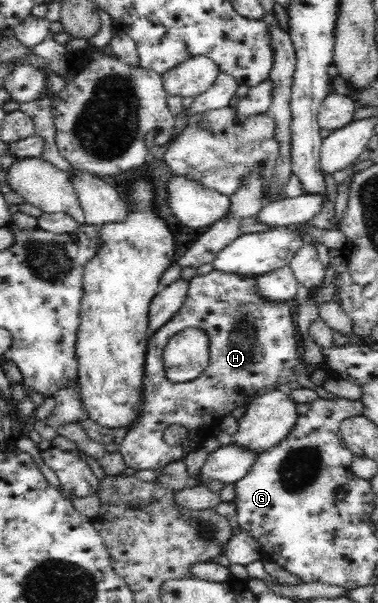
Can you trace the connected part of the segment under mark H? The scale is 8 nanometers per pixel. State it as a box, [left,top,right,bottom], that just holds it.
[119,271,304,471]

